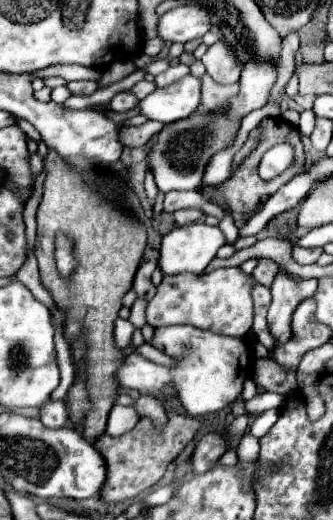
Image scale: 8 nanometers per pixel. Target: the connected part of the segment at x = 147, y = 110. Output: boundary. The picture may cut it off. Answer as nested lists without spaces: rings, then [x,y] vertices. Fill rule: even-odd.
[[[184,76],[166,88],[156,88],[140,100],[140,114],[148,120],[162,122],[164,126],[188,118],[200,104],[200,84],[198,78]]]

